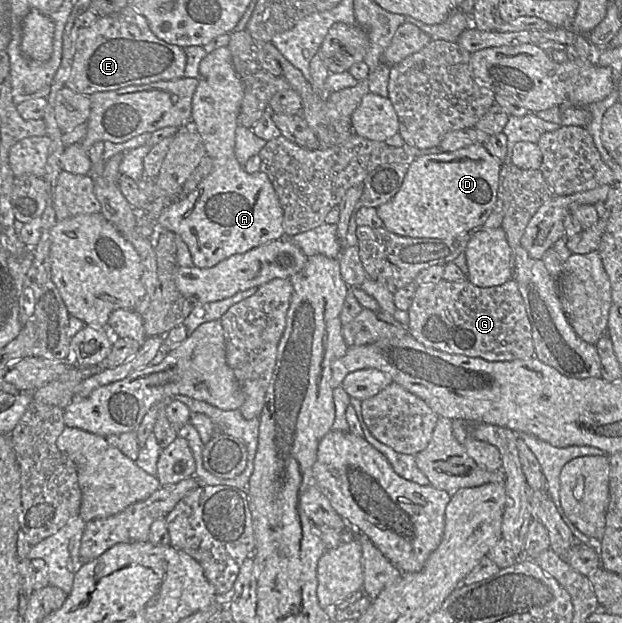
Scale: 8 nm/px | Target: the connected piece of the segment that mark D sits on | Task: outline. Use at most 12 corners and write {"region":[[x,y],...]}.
{"region":[[483,144],[418,157],[377,207],[388,231],[481,228],[503,162]]}

